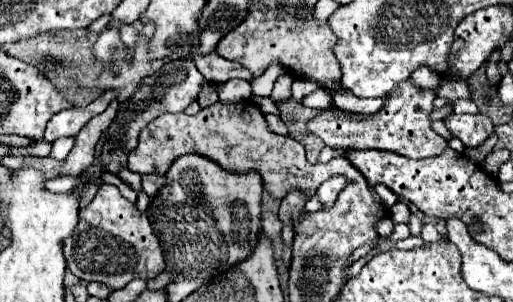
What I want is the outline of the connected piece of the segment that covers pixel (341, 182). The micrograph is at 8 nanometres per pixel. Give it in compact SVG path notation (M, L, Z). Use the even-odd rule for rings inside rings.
M334 176L330 180L326 180L320 188L318 188L318 198L322 202L322 208L332 208L332 204L336 202L340 190L346 186L346 180L342 176Z

